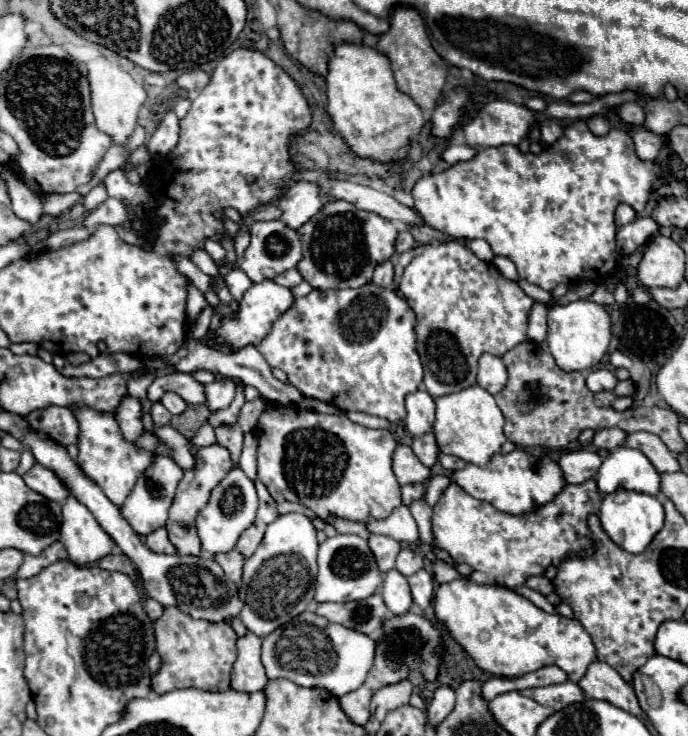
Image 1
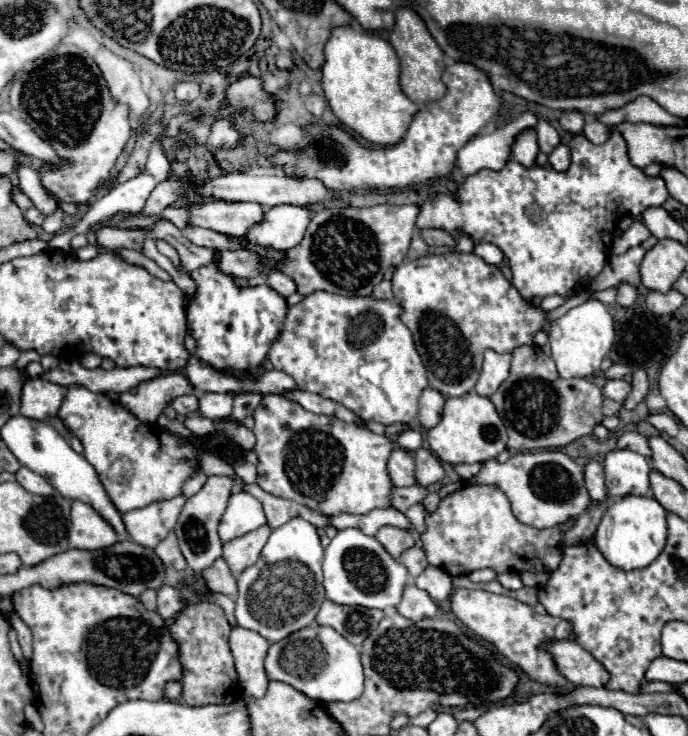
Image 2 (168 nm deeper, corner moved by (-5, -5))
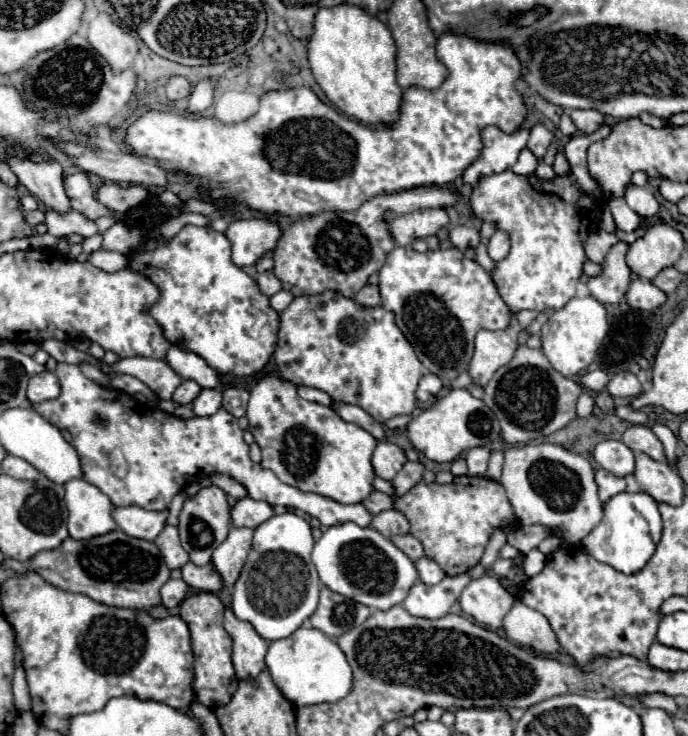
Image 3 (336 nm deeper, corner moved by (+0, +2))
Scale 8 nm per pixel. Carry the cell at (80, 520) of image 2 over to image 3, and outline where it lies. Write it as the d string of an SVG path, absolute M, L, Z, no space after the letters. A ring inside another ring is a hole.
M72 479L66 485L66 507L70 511L68 517L68 533L76 539L98 537L100 533L110 533L116 529L112 519L112 503L100 489L88 485L84 479Z

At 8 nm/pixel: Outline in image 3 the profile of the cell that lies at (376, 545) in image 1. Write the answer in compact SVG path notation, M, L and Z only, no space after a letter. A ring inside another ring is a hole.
M388 509L388 511L382 511L382 513L374 515L370 525L388 539L408 533L408 519L396 509Z

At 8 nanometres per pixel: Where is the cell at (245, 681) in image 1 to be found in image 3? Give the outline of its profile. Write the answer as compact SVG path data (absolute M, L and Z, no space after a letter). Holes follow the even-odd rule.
M226 609L224 613L224 629L234 641L232 661L236 677L242 681L258 677L258 673L266 669L264 657L268 651L268 643L256 633L252 625L236 619L230 609Z

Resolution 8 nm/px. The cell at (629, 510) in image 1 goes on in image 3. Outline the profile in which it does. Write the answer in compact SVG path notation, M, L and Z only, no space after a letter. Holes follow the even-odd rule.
M622 491L608 503L604 503L604 517L582 539L582 547L600 563L608 563L614 569L628 575L640 571L648 563L648 559L654 555L660 537L662 537L662 517L658 511L658 503L648 493Z

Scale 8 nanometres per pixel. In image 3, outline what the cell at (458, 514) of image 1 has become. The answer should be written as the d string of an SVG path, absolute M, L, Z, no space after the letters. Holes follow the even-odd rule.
M454 477L448 485L426 485L424 481L412 487L406 495L394 501L394 507L410 521L410 535L414 535L446 575L468 573L482 557L490 535L506 521L514 521L506 491L498 481L484 477Z

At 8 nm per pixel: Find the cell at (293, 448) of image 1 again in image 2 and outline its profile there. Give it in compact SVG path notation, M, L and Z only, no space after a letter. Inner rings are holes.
M265 394L261 398L253 420L253 434L257 438L255 452L261 458L261 464L257 464L257 484L265 492L299 502L327 516L335 516L341 512L367 514L375 508L389 508L389 494L393 484L387 474L387 458L393 450L393 444L387 436L375 434L367 428L345 424L333 416L305 412L305 408L293 404L293 400L285 400L285 396L273 394Z

